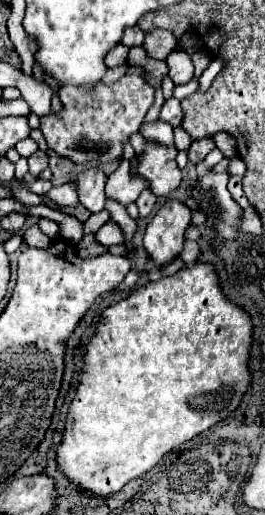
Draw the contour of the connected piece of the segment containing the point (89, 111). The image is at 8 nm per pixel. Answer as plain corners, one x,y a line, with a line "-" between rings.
124,75
114,85
96,85
92,93
86,93
84,87
60,87
60,99
64,109
40,119
40,131
44,133
48,147
74,163
106,163
122,155
130,135
140,133
142,121
154,103
154,87
142,77

